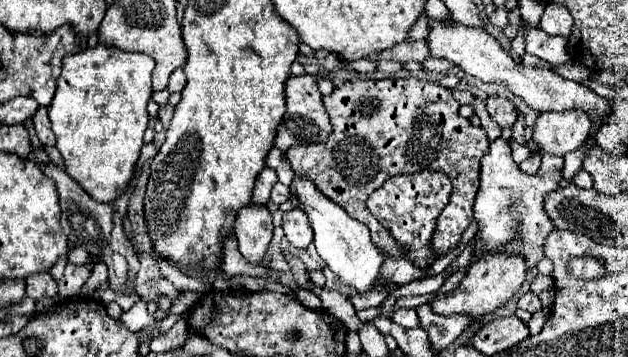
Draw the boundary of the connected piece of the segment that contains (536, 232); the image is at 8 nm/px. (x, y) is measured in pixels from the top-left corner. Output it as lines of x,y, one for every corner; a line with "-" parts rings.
497,138
491,140
489,150
485,156
481,156
481,186
475,198
475,220
479,222
479,230
477,230
477,240
473,244
473,248
483,250
481,254
489,254
489,252
509,252
509,254
521,254
525,256
529,268
533,268
545,254
543,254
543,240
549,236
549,232
553,232
553,224
547,224
547,214
543,210
543,196
551,190
557,190
557,182
561,180
561,168
563,168
563,158
557,158
555,155
542,155
542,163
539,172
535,176
525,174
511,158
511,146
507,140

